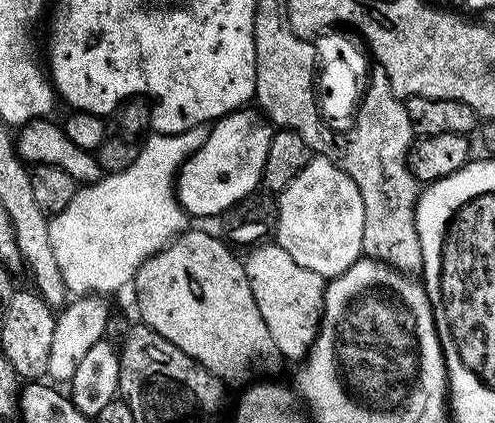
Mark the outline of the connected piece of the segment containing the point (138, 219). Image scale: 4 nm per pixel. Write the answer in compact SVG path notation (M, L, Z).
M198 125L180 133L155 133L147 142L142 142L133 167L125 167L125 171L120 173L103 175L94 184L76 188L69 207L65 207L62 214L67 220L65 276L72 294L108 295L122 285L130 286L134 282L135 272L158 249L170 245L176 234L186 226L183 224L189 221L189 217L176 196L176 177L184 161L205 143L208 130L207 125Z

